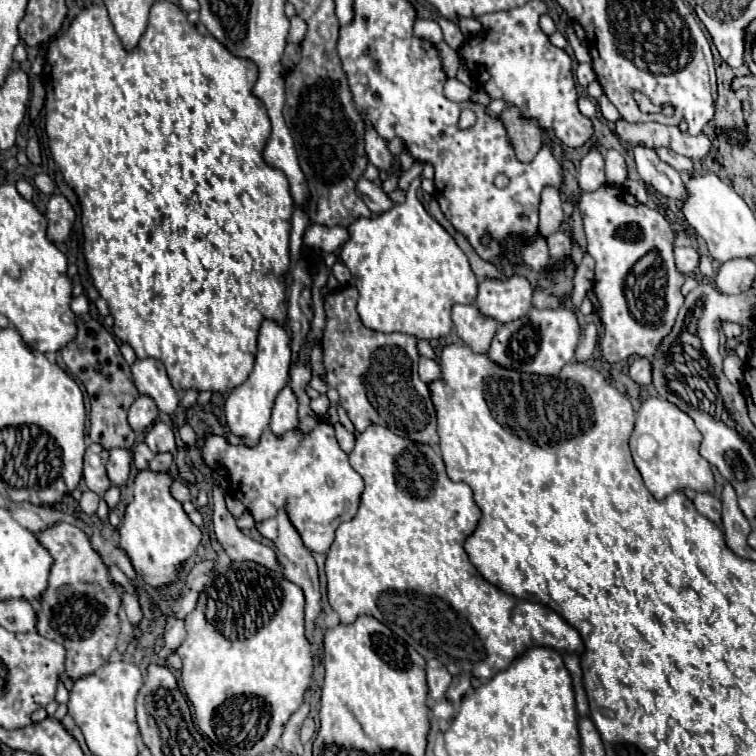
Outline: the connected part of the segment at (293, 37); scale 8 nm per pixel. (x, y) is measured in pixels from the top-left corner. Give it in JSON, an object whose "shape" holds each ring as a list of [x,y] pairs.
{"shape":[[[293,16],[291,18],[291,30],[289,30],[289,42],[295,42],[295,44],[299,44],[301,42],[301,38],[303,38],[303,34],[305,34],[305,20],[303,18],[299,18],[299,16]]]}

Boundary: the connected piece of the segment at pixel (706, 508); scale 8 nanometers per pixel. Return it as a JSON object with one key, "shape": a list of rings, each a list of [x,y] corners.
{"shape":[[[699,492],[695,496],[693,504],[705,518],[709,518],[713,524],[717,524],[721,528],[721,500],[719,498],[715,498],[709,492]]]}

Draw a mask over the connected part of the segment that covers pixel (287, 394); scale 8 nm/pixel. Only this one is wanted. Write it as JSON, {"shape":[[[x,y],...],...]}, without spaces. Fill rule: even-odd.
{"shape":[[[285,386],[273,406],[273,416],[271,416],[271,430],[281,436],[285,430],[291,430],[297,426],[297,396],[291,390],[291,386]]]}

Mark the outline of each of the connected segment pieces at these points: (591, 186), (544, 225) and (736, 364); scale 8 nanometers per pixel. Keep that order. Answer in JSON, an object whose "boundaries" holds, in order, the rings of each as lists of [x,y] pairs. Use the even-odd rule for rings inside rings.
{"boundaries":[[[[595,142],[587,154],[581,158],[579,166],[579,188],[583,192],[597,190],[605,184],[605,156],[599,142]]],[[[545,188],[541,194],[541,208],[539,208],[539,230],[541,236],[549,236],[561,232],[561,224],[569,218],[561,210],[559,192],[553,188]]],[[[725,356],[723,372],[731,384],[739,384],[743,378],[743,362],[737,356]]]]}

